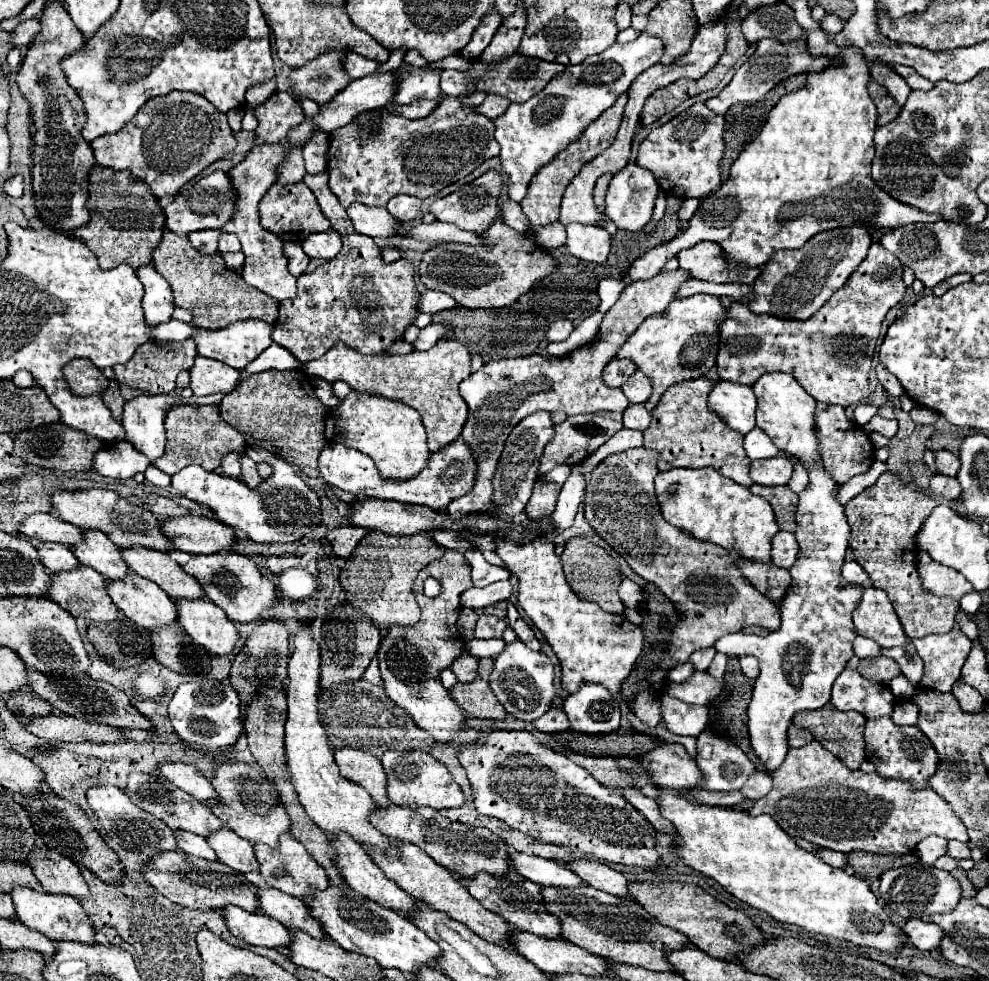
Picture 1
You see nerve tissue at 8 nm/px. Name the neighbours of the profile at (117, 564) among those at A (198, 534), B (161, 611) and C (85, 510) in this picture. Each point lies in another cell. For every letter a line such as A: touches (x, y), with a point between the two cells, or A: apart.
A: apart
B: touches (118, 579)
C: touches (105, 535)

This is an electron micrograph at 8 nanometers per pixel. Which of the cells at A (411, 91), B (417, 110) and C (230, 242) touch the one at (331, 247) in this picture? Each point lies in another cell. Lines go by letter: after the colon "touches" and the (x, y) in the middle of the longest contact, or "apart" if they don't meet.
A: apart
B: apart
C: apart

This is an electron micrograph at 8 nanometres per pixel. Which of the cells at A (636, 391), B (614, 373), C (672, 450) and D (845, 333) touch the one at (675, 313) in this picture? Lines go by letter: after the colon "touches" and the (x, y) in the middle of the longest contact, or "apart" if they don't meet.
A: touches (650, 382)
B: touches (627, 359)
C: touches (674, 385)
D: touches (718, 336)

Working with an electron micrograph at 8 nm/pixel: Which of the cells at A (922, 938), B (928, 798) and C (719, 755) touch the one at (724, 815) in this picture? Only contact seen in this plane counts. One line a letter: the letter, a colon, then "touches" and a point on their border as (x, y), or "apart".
A: touches (906, 934)
B: touches (773, 819)
C: touches (699, 771)

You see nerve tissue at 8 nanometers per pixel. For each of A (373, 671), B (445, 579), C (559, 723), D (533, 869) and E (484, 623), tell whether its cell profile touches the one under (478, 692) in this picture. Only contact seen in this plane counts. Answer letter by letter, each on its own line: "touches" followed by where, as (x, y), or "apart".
A: apart
B: touches (458, 703)
C: apart
D: apart
E: apart

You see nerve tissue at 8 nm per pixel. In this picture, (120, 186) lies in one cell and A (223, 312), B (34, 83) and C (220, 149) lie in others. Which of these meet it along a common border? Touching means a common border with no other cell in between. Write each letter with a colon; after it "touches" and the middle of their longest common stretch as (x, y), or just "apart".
A: touches (156, 247)
B: touches (86, 202)
C: touches (131, 175)

